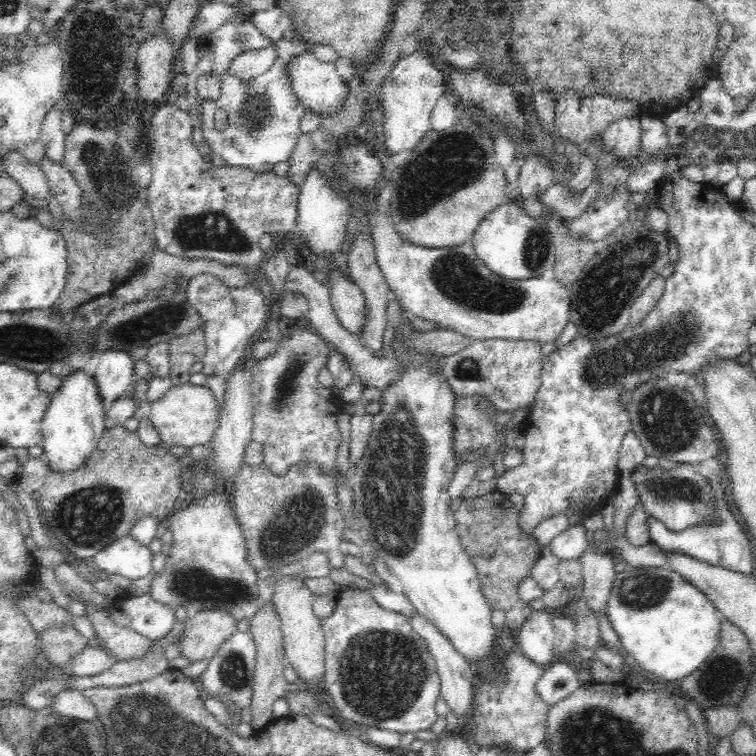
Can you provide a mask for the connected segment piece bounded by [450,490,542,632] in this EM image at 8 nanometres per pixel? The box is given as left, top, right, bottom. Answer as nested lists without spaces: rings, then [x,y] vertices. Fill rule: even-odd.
[[[492,490],[490,494],[478,498],[454,500],[450,510],[456,520],[460,542],[478,572],[486,602],[492,606],[492,610],[506,612],[506,632],[518,632],[532,614],[530,606],[520,598],[520,584],[526,576],[532,574],[542,546],[532,536],[522,532],[520,512],[514,508],[514,502],[508,494],[502,494],[498,490]]]

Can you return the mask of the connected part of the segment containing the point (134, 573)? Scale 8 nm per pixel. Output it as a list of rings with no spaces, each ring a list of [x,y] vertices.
[[[132,536],[118,538],[94,556],[94,564],[110,574],[138,580],[152,574],[152,552]]]

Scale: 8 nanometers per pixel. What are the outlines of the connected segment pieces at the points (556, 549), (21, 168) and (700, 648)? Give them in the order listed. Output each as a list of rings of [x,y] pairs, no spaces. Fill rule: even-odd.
[[[572,524],[568,530],[556,536],[546,548],[550,548],[552,554],[562,562],[562,560],[578,560],[588,544],[590,544],[588,530],[582,524]]]
[[[16,150],[4,152],[2,166],[6,168],[6,176],[12,176],[20,184],[20,188],[24,188],[24,192],[28,196],[40,198],[40,200],[48,198],[50,188],[48,188],[44,170],[40,166],[28,164],[26,158],[22,156],[22,152],[16,152]]]
[[[670,566],[626,568],[624,572],[616,574],[606,616],[608,622],[612,624],[612,630],[616,630],[620,636],[622,654],[632,662],[634,672],[642,676],[654,674],[662,680],[682,680],[688,674],[696,672],[712,656],[712,652],[720,642],[722,616],[718,608],[704,592],[700,592],[688,580],[682,580],[680,574],[674,572]]]

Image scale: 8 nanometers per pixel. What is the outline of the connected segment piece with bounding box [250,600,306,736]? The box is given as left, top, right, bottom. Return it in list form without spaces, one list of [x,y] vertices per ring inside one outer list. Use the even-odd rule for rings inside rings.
[[[274,600],[266,602],[258,612],[256,616],[252,618],[250,622],[250,632],[254,636],[254,642],[256,642],[256,670],[254,670],[254,690],[252,690],[252,706],[250,706],[250,712],[252,712],[252,728],[254,728],[254,736],[260,736],[272,722],[276,722],[276,716],[272,714],[272,708],[274,708],[274,702],[280,700],[286,692],[306,692],[304,684],[288,684],[286,678],[284,678],[284,670],[286,670],[286,648],[284,648],[284,634],[282,634],[282,628],[280,628],[280,618],[278,618],[278,612],[276,612],[276,606],[274,606]]]

